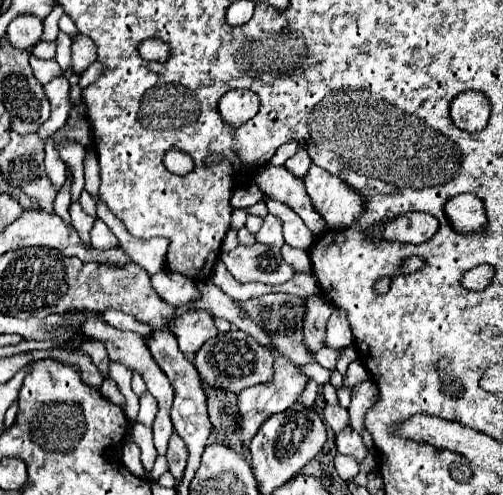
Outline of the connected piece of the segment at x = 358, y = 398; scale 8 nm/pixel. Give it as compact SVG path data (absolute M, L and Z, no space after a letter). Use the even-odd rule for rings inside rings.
M372 379L362 381L362 383L354 389L354 393L352 393L352 403L350 403L350 407L348 407L354 431L358 431L358 433L364 431L364 417L366 417L368 409L372 409L372 405L376 405L376 397L380 397L380 395L376 393L376 383L374 383Z

